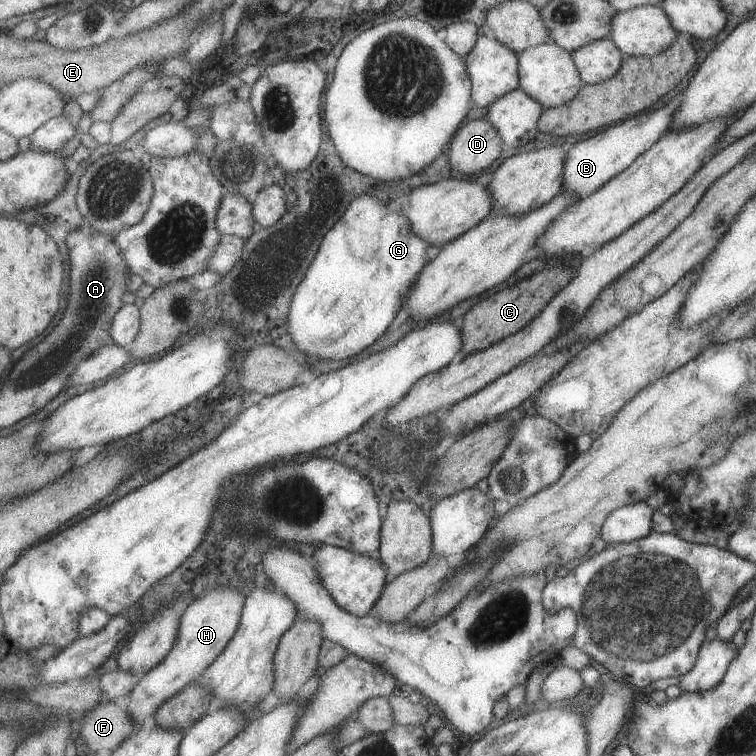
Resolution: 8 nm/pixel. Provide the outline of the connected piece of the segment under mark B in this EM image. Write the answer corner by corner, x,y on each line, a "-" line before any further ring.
678,98
658,110
627,119
603,128
590,138
575,143
566,154
564,191
577,199
593,194
600,186
628,168
641,153
644,153
671,126
670,120
678,103

